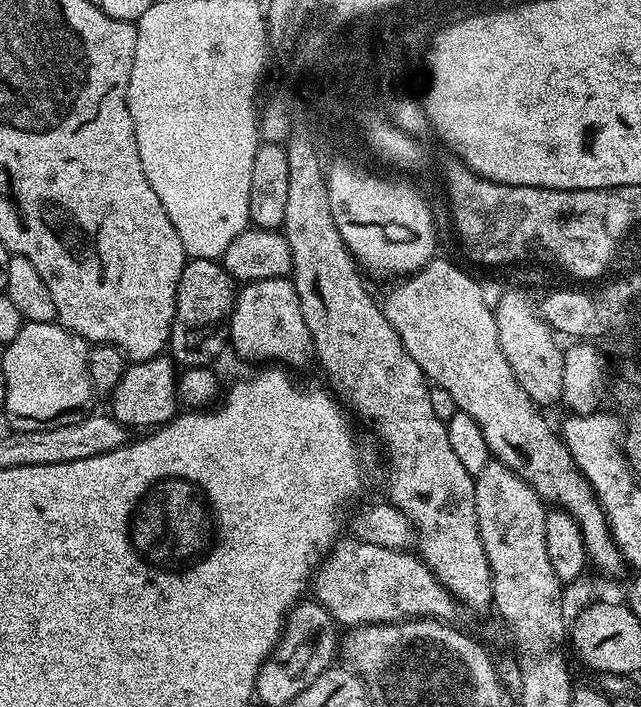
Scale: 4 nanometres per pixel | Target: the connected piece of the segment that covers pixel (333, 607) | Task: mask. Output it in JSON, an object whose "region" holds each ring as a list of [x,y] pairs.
{"region":[[[341,538],[320,561],[311,581],[311,595],[340,626],[395,624],[397,620],[431,618],[455,621],[458,601],[438,582],[419,555],[399,548],[374,546],[365,540]]]}

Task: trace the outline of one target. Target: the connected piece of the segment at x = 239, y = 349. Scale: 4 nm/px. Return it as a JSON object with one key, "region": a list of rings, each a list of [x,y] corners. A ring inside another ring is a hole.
{"region":[[[283,276],[247,281],[236,293],[226,332],[230,337],[230,348],[244,360],[279,362],[296,369],[302,367],[313,355],[312,335],[306,326],[306,318],[302,318],[298,290],[291,279]]]}

